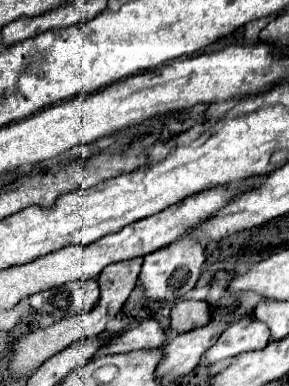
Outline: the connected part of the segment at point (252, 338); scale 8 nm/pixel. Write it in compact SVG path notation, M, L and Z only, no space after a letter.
M244 314L222 332L222 336L212 348L206 350L204 362L214 364L228 356L236 356L236 354L250 352L250 350L260 350L268 342L270 342L268 326L260 322L256 316L252 318Z

